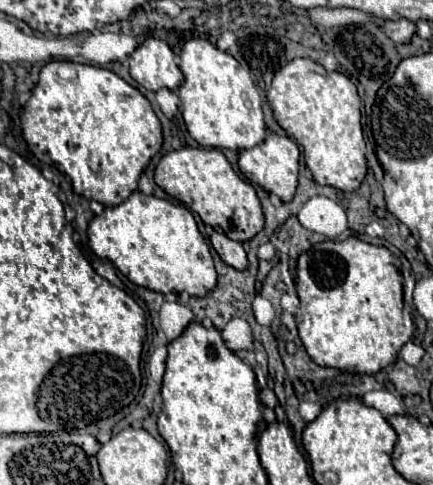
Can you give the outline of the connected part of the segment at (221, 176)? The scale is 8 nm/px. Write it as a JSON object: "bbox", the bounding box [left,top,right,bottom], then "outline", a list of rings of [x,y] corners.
{"bbox":[154,147,264,243],"outline":[[[182,147],[170,151],[156,165],[154,179],[160,189],[196,213],[206,225],[238,243],[250,241],[264,229],[264,215],[254,187],[232,169],[220,149]]]}

